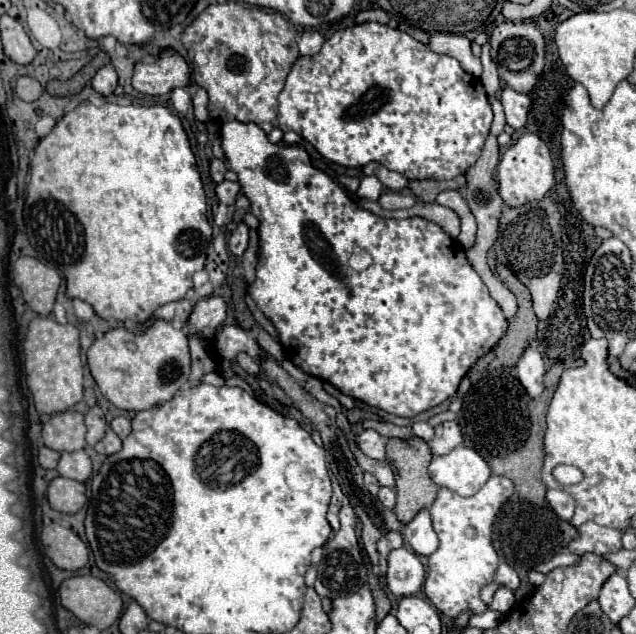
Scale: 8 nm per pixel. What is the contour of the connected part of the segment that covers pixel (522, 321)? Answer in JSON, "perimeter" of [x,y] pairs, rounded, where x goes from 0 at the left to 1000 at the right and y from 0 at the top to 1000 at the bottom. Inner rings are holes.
{"perimeter":[[[783,420],[780,429],[789,438],[789,445],[805,457],[805,464],[811,464],[811,470],[814,470],[814,492],[808,502],[799,505],[802,508],[799,524],[777,546],[780,565],[789,571],[789,577],[805,580],[805,577],[811,577],[814,565],[830,549],[830,539],[836,539],[843,533],[846,502],[836,489],[833,461],[827,457],[827,451],[796,420]]]}

